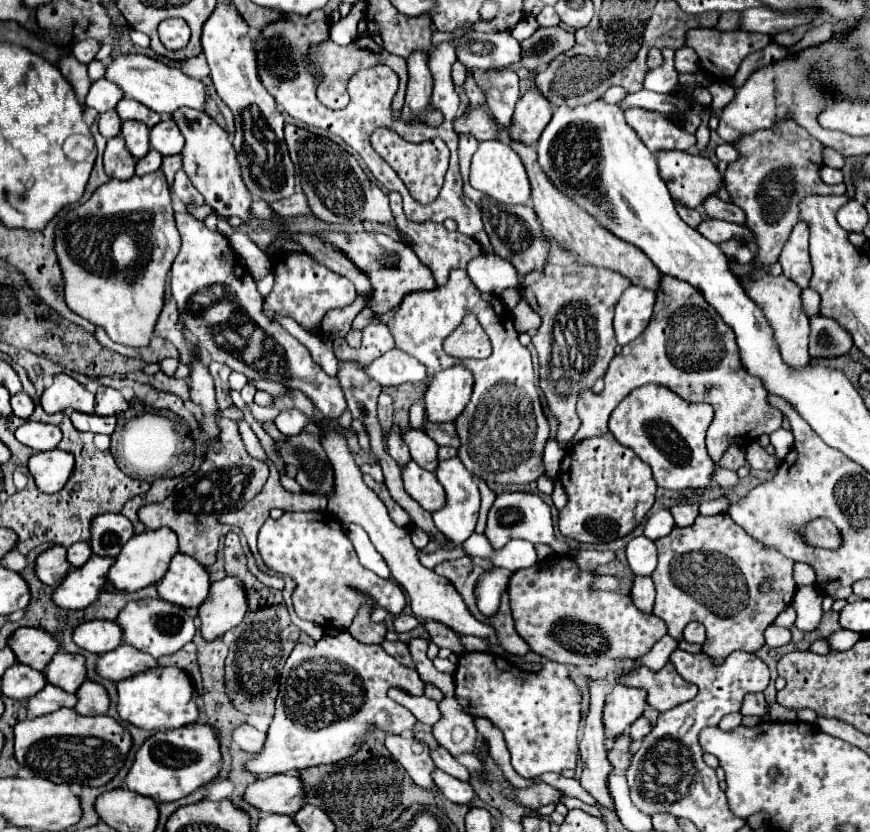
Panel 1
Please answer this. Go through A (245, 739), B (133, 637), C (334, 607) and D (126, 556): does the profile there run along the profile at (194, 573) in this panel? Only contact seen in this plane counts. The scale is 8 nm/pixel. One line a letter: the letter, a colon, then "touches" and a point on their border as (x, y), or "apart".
A: apart
B: touches (173, 604)
C: apart
D: touches (167, 568)

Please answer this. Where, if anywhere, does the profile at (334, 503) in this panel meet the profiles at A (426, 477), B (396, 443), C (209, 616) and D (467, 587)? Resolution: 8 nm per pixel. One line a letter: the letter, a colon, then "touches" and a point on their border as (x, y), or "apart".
A: apart
B: apart
C: apart
D: touches (457, 592)

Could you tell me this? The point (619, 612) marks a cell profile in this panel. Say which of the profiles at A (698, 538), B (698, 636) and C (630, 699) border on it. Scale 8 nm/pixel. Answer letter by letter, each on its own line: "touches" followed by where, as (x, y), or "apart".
A: touches (661, 620)
B: apart
C: apart

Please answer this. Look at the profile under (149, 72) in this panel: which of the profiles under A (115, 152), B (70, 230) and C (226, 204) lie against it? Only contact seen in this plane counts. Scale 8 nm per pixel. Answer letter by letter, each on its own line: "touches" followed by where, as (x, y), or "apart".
A: apart
B: apart
C: touches (187, 107)

